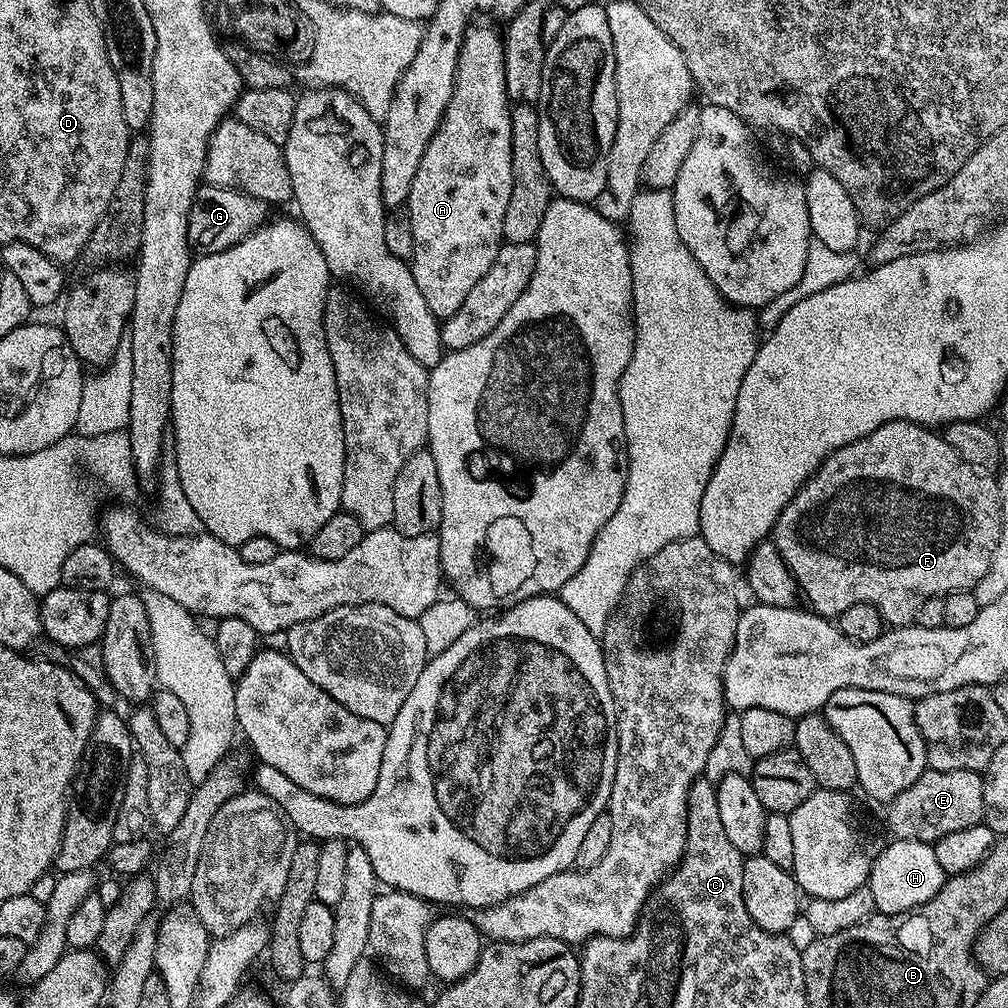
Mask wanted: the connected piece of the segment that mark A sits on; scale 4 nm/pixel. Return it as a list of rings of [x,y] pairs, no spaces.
[[[469,27],[458,54],[454,90],[440,120],[436,133],[422,154],[414,186],[410,186],[406,211],[414,230],[414,254],[410,267],[426,306],[443,322],[466,302],[466,294],[482,279],[482,274],[494,266],[498,250],[506,243],[502,234],[502,218],[510,203],[512,159],[510,158],[510,114],[512,104],[506,90],[504,37],[492,28]]]

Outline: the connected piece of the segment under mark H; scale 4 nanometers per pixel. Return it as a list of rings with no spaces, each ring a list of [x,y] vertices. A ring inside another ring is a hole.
[[[893,839],[892,844],[875,853],[872,872],[868,876],[867,887],[874,894],[876,912],[889,916],[899,912],[911,912],[920,905],[930,902],[938,890],[942,890],[946,873],[938,866],[935,847],[917,840]]]

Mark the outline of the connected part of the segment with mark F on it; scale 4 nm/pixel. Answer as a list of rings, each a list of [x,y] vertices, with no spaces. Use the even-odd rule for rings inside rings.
[[[895,420],[886,426],[878,426],[866,438],[858,438],[858,442],[850,442],[850,446],[842,446],[834,454],[830,454],[822,462],[822,466],[794,494],[794,498],[782,510],[778,522],[772,527],[771,543],[782,554],[786,566],[792,571],[797,589],[808,599],[807,607],[818,616],[838,618],[850,606],[869,604],[878,610],[878,614],[888,626],[908,626],[915,621],[918,606],[931,596],[947,596],[949,592],[963,592],[975,589],[978,581],[990,570],[990,562],[994,558],[994,550],[1000,537],[1000,485],[995,475],[979,468],[971,468],[944,441],[943,435],[934,433],[927,427],[911,424],[905,420]]]

